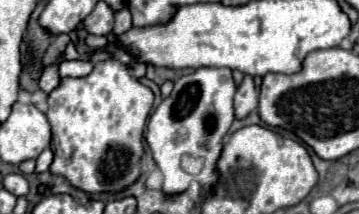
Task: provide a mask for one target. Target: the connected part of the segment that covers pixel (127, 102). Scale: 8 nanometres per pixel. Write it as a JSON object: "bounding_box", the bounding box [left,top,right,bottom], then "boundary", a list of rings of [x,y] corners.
{"bounding_box":[46,33,154,193],"boundary":[[[108,33],[106,39],[108,39],[106,51],[110,51],[112,57],[100,61],[88,77],[62,79],[60,87],[48,95],[46,117],[52,125],[50,149],[54,151],[54,163],[50,167],[50,173],[62,175],[74,187],[86,193],[120,191],[132,185],[132,181],[136,181],[136,177],[142,173],[138,161],[144,153],[144,147],[142,147],[144,127],[148,123],[152,103],[154,103],[154,93],[148,87],[144,87],[138,79],[134,79],[130,73],[130,57],[132,57],[130,51],[118,43],[116,33]]]}

